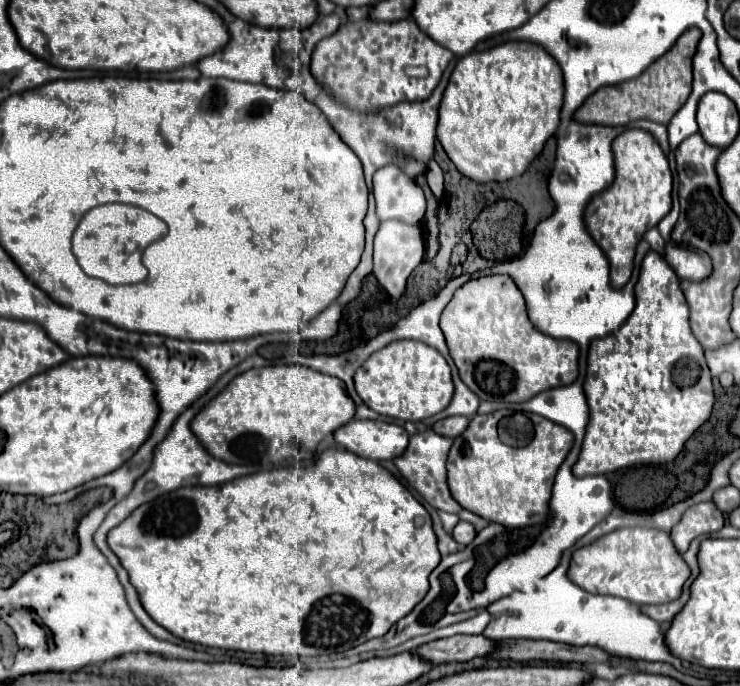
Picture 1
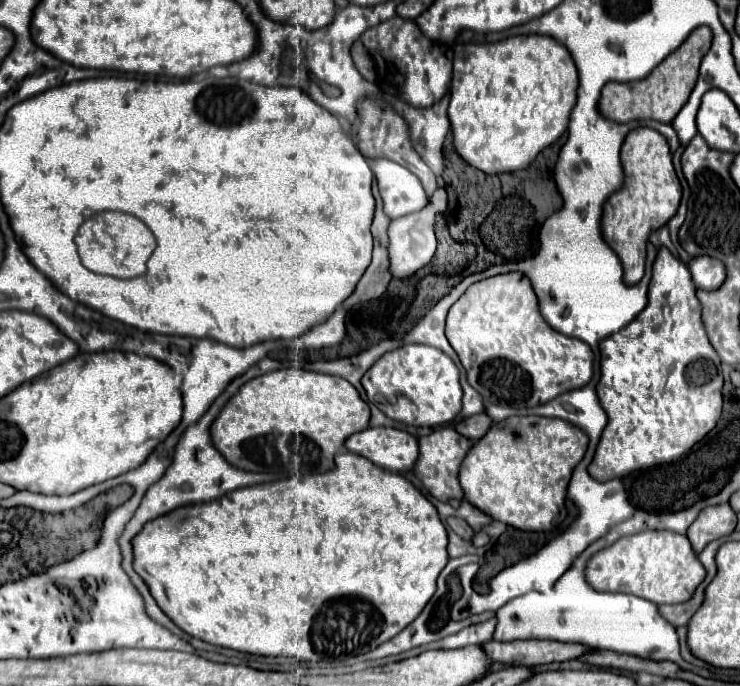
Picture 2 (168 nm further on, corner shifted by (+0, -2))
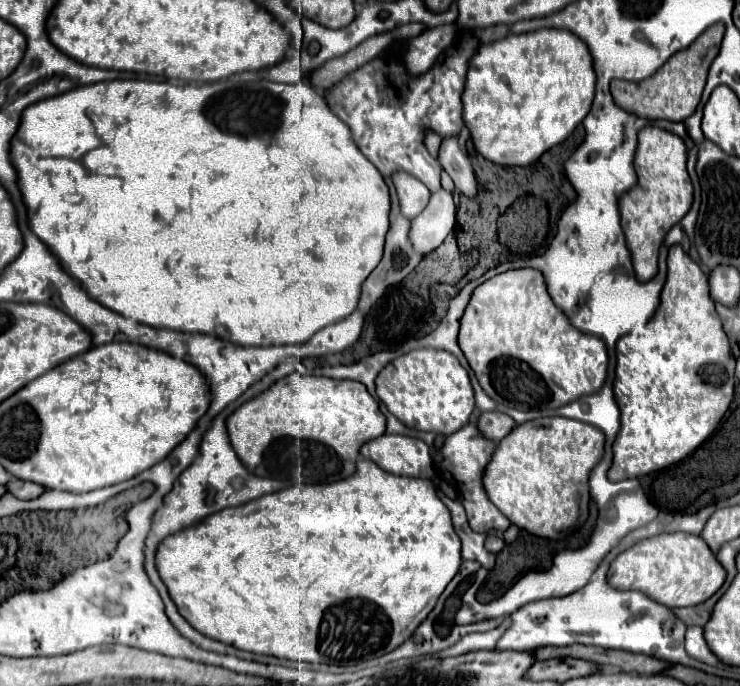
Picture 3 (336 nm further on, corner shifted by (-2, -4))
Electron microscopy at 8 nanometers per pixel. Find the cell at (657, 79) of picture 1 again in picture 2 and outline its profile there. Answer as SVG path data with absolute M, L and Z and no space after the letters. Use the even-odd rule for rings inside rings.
M699 26L647 78L643 78L639 82L627 82L627 84L607 82L601 92L599 112L617 124L627 124L631 120L657 120L657 122L671 124L673 118L677 116L677 112L689 100L689 94L697 82L699 62L707 54L707 50L711 46L711 38L713 38L711 30L707 26Z

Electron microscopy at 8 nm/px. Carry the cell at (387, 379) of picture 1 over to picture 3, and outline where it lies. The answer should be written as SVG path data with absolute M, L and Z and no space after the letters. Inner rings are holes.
M419 348L411 350L393 362L389 362L377 376L377 396L385 402L387 410L395 414L405 426L423 430L423 432L435 432L449 436L455 430L463 428L469 422L471 412L475 410L475 396L473 396L473 386L469 380L467 370L459 364L459 360L447 352L447 350L435 350L435 348Z

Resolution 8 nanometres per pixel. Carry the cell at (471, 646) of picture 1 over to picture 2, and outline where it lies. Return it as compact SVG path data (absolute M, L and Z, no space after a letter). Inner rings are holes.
M491 640L481 644L481 648L493 662L513 666L537 666L573 660L589 650L583 644L563 644L555 640L517 640L517 642Z

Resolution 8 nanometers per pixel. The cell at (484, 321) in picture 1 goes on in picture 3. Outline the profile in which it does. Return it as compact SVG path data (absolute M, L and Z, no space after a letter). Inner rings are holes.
M519 268L493 276L475 288L471 302L461 318L459 346L469 360L483 390L501 406L517 410L557 410L579 396L595 394L605 378L609 356L605 342L597 336L583 334L571 326L563 310L553 304L545 278L535 268Z

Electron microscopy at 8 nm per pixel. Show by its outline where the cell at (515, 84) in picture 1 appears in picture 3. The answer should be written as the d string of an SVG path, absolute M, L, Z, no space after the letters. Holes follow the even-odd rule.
M541 28L537 32L509 34L503 40L483 44L469 62L463 92L463 120L475 142L475 150L491 162L507 166L529 166L543 152L567 140L583 122L595 98L595 70L587 44L569 30Z

